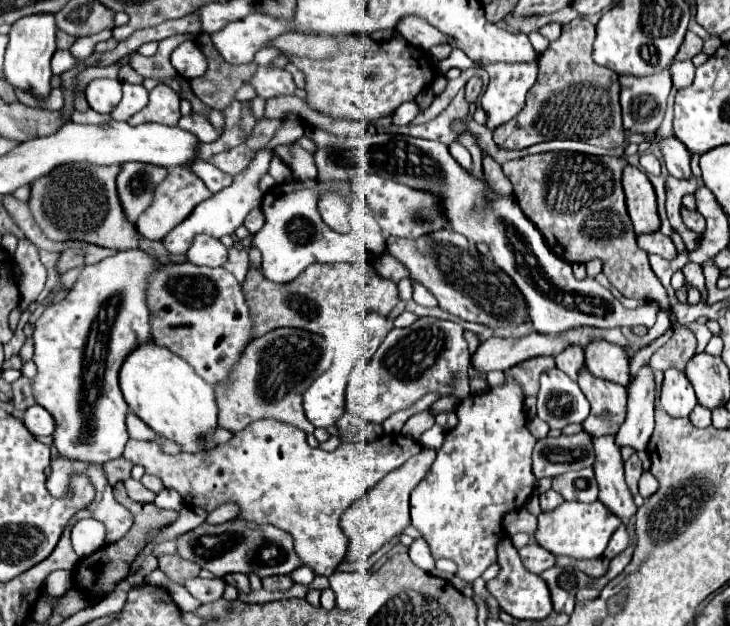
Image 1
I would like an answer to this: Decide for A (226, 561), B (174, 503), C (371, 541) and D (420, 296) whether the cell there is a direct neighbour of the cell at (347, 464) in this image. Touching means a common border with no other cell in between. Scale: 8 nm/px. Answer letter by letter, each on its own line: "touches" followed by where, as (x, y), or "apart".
A: touches (281, 529)
B: touches (177, 493)
C: touches (364, 493)
D: apart

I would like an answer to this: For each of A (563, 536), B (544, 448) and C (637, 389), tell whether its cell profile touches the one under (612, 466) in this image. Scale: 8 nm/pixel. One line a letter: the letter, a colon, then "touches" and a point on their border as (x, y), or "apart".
A: touches (610, 511)
B: touches (593, 450)
C: touches (615, 440)

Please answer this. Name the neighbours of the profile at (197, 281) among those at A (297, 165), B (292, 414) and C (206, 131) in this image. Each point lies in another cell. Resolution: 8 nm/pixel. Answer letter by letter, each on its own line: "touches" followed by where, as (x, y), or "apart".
A: apart
B: touches (235, 365)
C: apart

